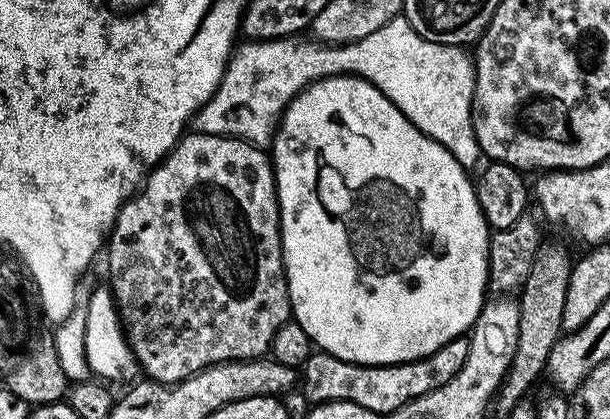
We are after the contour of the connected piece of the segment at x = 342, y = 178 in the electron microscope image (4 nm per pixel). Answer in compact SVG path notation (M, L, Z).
M329 75L325 79L318 79L315 83L310 83L299 92L289 106L281 114L281 122L277 125L277 130L271 140L271 162L273 164L273 175L277 179L277 204L281 210L281 256L285 266L285 280L289 290L289 305L291 315L295 322L301 326L303 333L307 333L310 344L314 348L320 349L326 355L333 355L336 359L351 361L352 363L365 363L369 367L386 367L392 363L410 363L416 359L427 357L435 353L447 341L460 339L472 328L473 322L479 317L482 307L487 302L487 288L489 286L489 236L491 228L489 222L483 217L479 209L477 200L477 188L470 172L459 165L459 161L439 141L428 139L427 136L418 129L410 119L391 100L384 95L371 81L360 79L358 75Z

